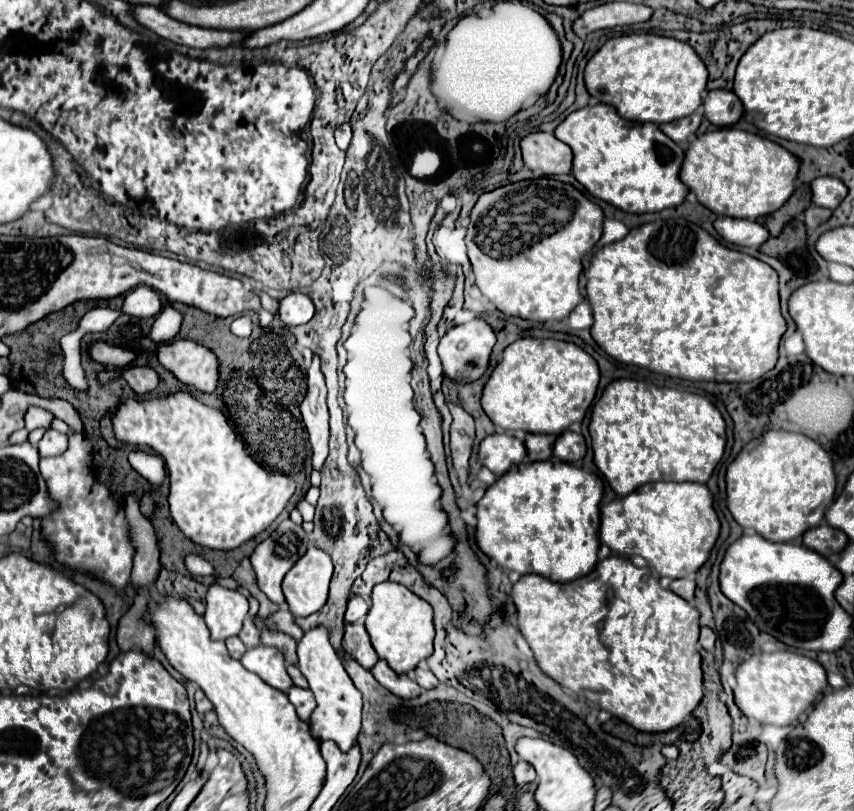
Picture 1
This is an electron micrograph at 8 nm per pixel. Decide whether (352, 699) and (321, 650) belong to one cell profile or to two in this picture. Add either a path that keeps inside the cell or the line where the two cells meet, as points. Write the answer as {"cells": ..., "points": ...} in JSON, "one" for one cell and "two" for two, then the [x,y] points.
{"cells":"one","points":[[338,677]]}

